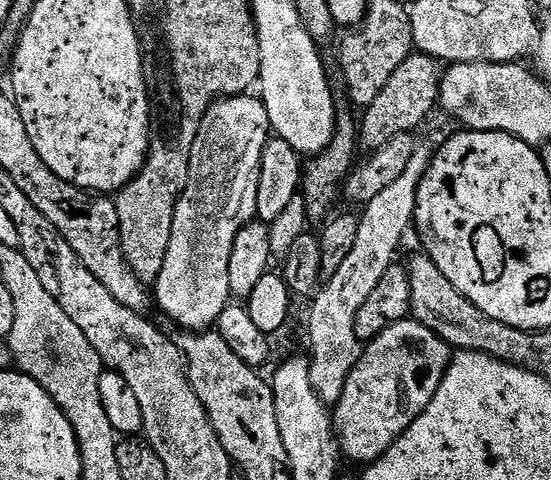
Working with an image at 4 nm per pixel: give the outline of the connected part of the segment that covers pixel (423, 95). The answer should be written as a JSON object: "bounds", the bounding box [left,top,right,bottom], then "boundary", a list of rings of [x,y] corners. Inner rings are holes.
{"bounds":[358,54,442,150],"boundary":[[[413,54],[406,58],[406,62],[402,62],[402,66],[398,66],[398,70],[394,70],[394,74],[390,78],[390,82],[382,90],[382,94],[376,99],[375,104],[363,113],[362,119],[358,124],[358,140],[361,145],[364,144],[369,150],[377,150],[385,147],[392,139],[398,135],[406,133],[415,133],[416,127],[427,118],[432,112],[432,107],[437,107],[440,98],[440,77],[442,75],[441,61],[436,60],[433,56],[425,56],[423,54]]]}

